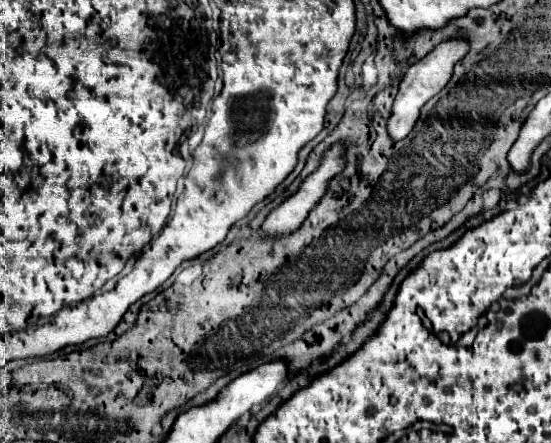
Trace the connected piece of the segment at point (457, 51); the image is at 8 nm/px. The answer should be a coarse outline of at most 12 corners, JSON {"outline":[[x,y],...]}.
{"outline":[[446,41],[406,71],[388,133],[404,139],[468,45]]}

